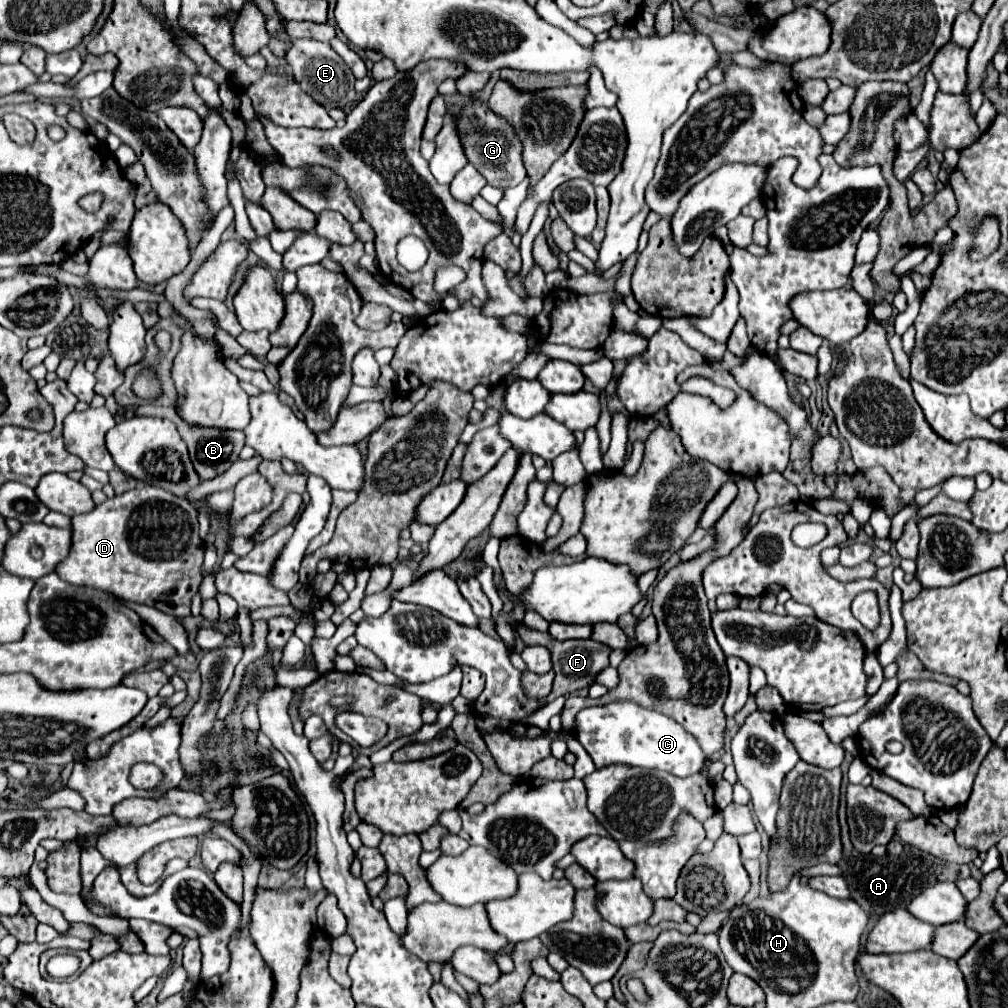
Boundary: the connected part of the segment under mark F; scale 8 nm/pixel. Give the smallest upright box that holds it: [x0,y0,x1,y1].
[516,624,612,700]

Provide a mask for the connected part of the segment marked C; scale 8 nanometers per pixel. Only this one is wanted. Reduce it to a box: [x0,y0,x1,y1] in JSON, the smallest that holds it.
[574,702,706,778]

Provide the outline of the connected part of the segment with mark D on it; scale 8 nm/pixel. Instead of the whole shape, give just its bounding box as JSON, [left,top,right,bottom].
[56,484,202,618]

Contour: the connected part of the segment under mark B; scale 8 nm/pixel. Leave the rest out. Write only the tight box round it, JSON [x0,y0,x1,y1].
[136,404,246,480]

